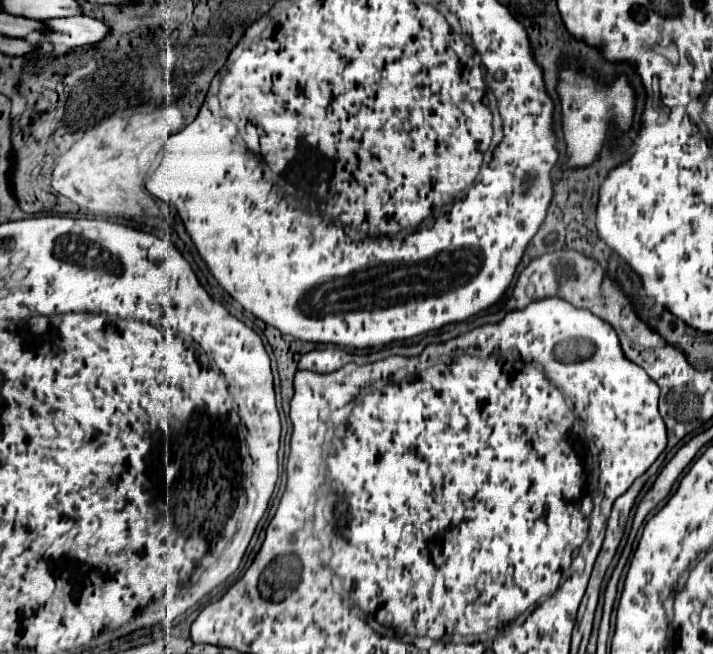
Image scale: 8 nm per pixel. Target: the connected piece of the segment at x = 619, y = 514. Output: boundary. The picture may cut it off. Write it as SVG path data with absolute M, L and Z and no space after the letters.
M659 457L657 463L655 463L643 477L639 477L625 495L621 495L621 497L615 501L613 511L611 511L611 517L609 517L609 523L607 523L607 535L605 535L601 553L599 553L599 557L597 557L597 565L599 565L597 569L603 569L605 565L611 563L611 559L613 559L613 555L615 555L619 543L621 543L621 537L623 537L623 533L625 533L625 525L627 525L631 507L633 507L639 491L643 489L643 485L645 485L653 475L657 475L661 463L663 463L663 457Z

